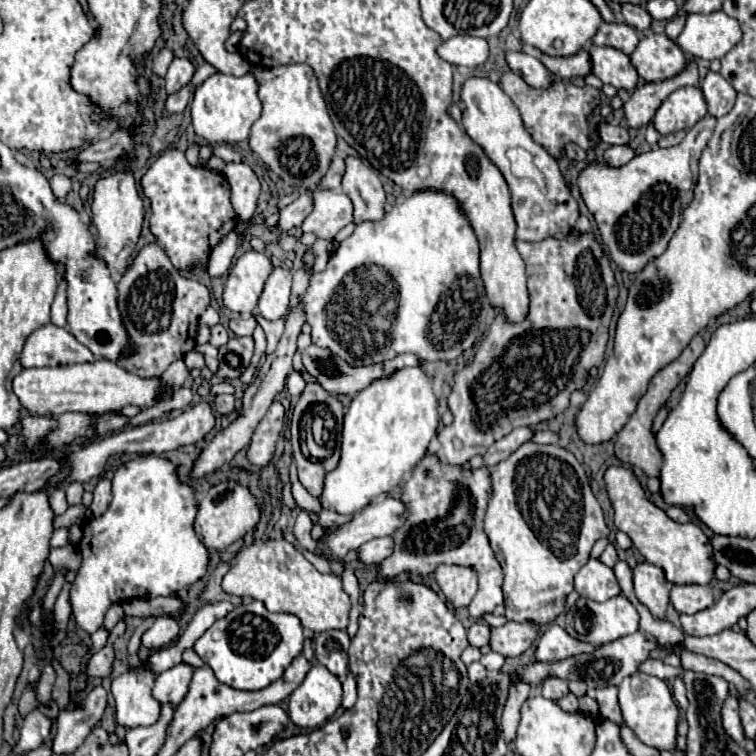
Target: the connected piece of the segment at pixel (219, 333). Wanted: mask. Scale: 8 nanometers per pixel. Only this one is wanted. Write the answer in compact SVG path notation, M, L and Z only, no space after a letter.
M216 324L210 328L210 344L212 346L224 346L228 342L228 330L222 324Z

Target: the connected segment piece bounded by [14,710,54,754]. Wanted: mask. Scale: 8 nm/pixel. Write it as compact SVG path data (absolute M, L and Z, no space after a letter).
M32 710L24 718L24 724L22 724L22 730L20 730L20 740L14 746L14 752L26 754L34 748L40 748L44 744L44 736L50 736L52 724L54 724L52 718L44 716L40 710Z

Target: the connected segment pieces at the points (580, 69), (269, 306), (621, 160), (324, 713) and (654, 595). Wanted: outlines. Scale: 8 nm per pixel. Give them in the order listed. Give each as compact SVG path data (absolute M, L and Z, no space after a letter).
M580 50L574 56L568 58L552 58L544 56L544 66L562 80L572 80L572 78L586 78L592 72L592 60L588 50Z
M274 268L258 300L258 312L266 320L278 320L288 312L292 274L286 268Z
M610 146L604 152L604 162L608 162L610 166L624 166L626 162L630 162L636 156L636 152L630 146Z
M314 664L304 682L290 694L288 716L300 728L324 724L342 702L340 680L322 664Z
M638 564L634 568L634 590L636 598L650 610L656 620L666 618L666 608L670 604L668 592L672 584L666 580L664 570L654 564Z

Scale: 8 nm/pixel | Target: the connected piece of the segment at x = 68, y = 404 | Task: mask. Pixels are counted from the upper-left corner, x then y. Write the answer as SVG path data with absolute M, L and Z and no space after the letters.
M96 360L94 364L74 364L56 368L28 368L14 378L14 394L30 414L38 416L60 416L64 412L88 412L102 414L118 410L128 404L150 408L158 402L156 398L158 378L140 378L126 372L110 360Z

